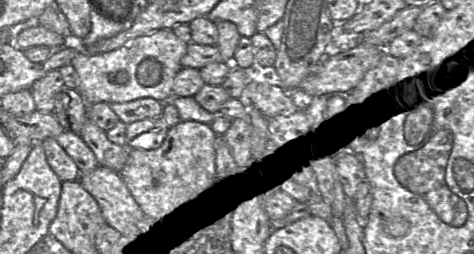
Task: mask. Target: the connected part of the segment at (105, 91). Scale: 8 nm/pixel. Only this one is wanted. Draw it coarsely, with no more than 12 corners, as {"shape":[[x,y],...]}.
{"shape":[[172,29],[71,61],[88,106],[177,97]]}

